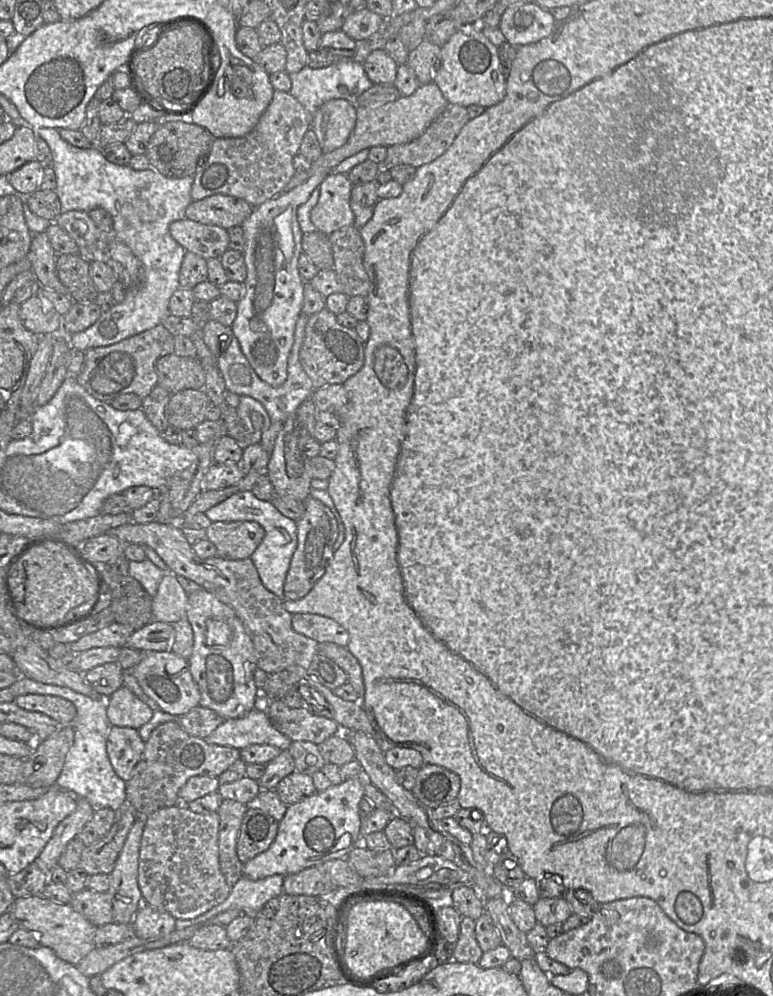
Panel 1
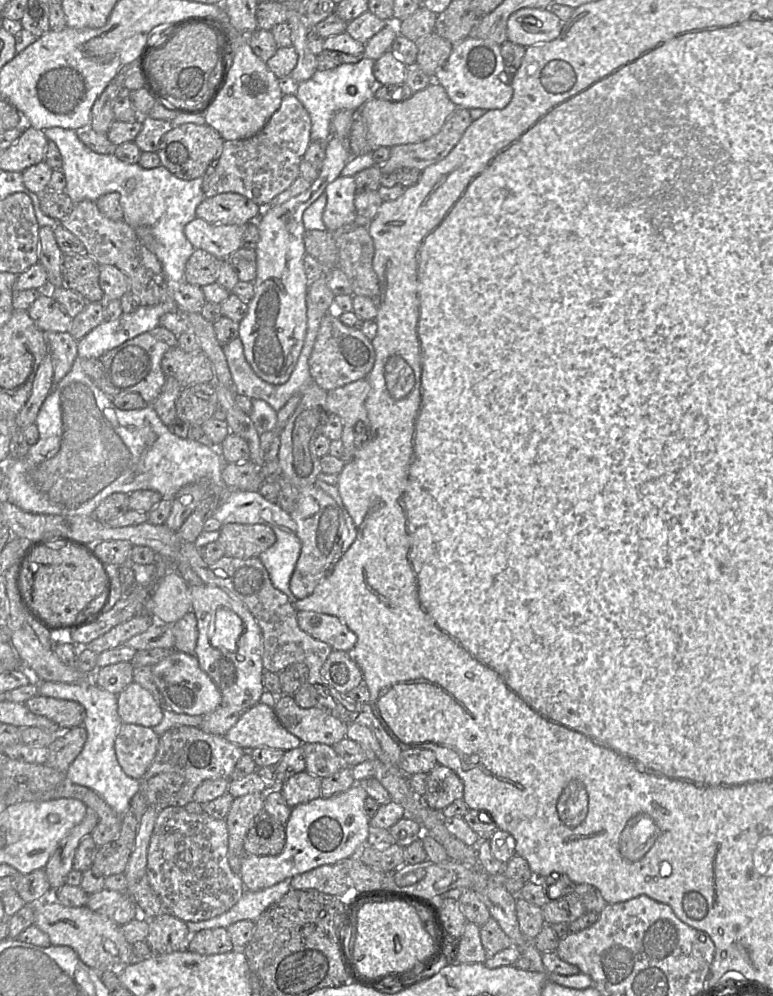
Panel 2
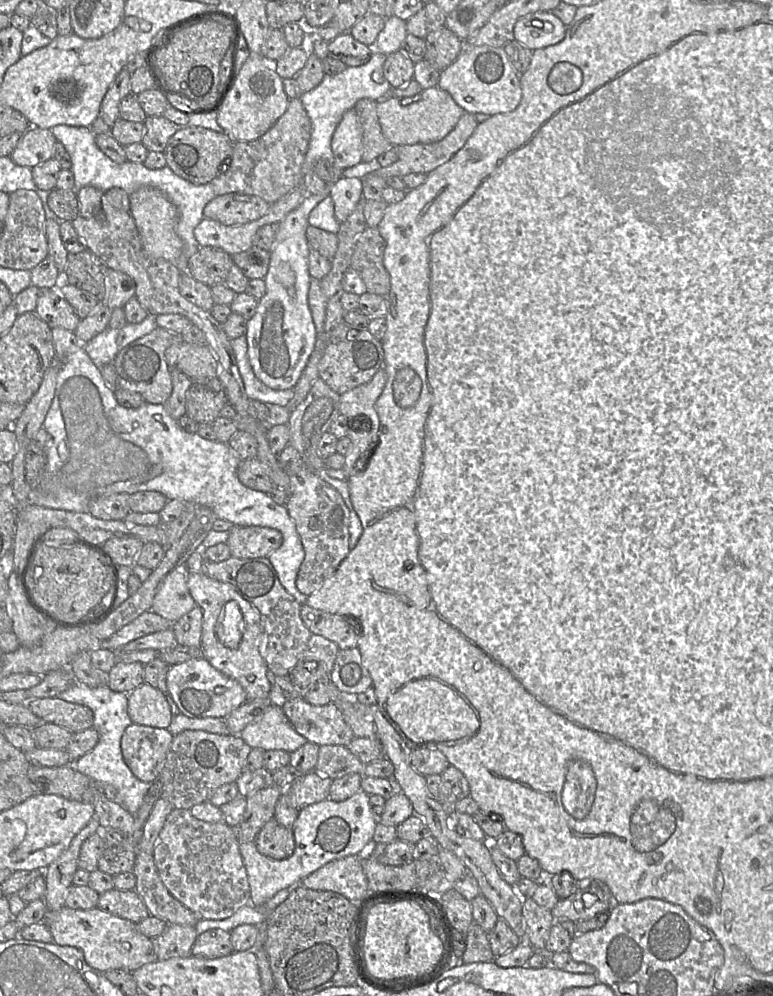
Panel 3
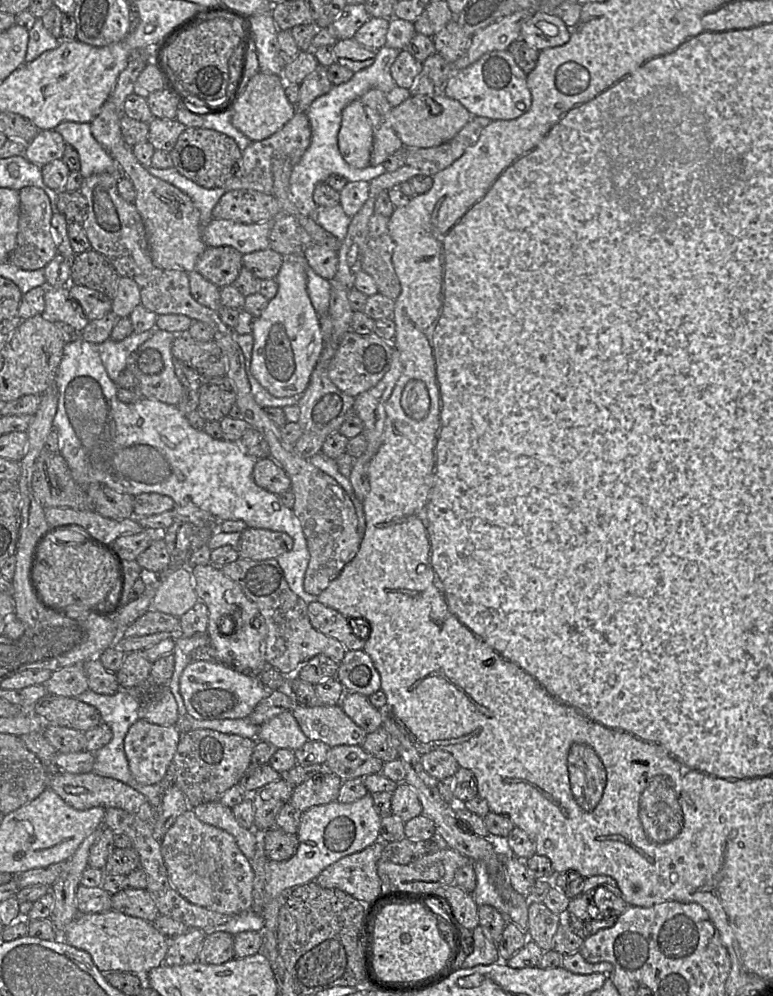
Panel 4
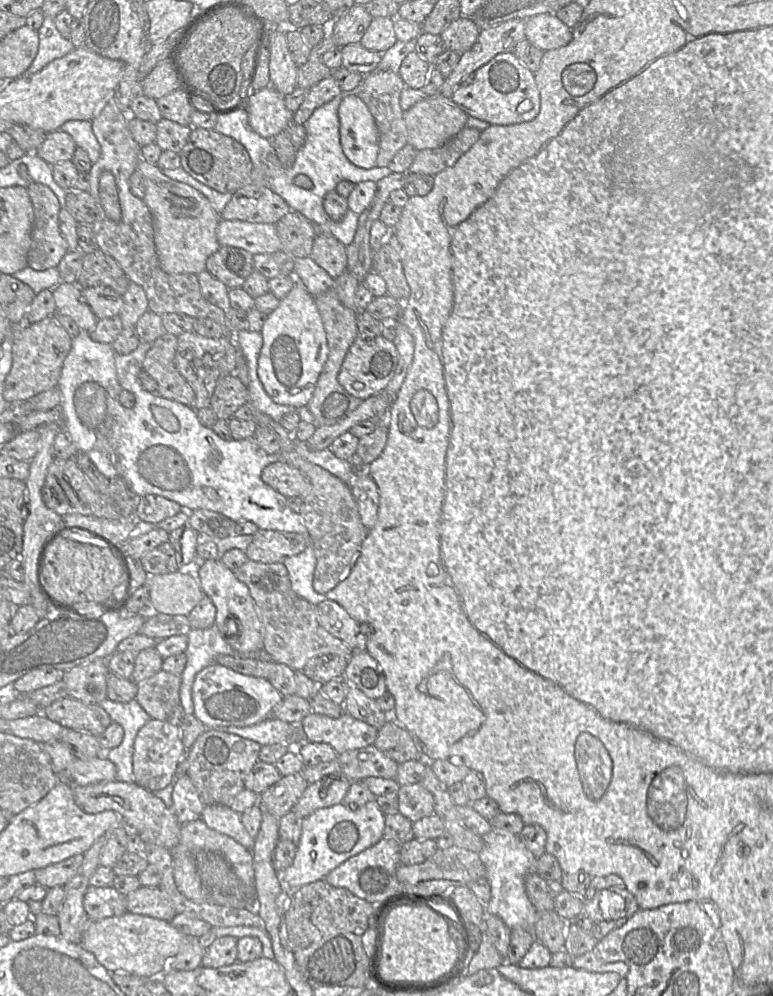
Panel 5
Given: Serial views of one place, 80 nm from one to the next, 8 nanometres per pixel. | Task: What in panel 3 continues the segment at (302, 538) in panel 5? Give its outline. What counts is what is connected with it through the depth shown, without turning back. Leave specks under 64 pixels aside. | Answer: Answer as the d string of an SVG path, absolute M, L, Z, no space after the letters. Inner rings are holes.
M233 526L226 541L231 556L240 559L268 557L282 542L282 534L273 528Z

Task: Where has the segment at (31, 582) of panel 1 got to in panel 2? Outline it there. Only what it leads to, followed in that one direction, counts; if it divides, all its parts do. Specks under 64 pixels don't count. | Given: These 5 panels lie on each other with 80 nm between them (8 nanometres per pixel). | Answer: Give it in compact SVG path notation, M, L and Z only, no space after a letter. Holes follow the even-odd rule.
M69 542L37 547L18 570L16 585L22 599L40 620L57 625L80 621L102 608L109 578L91 550Z

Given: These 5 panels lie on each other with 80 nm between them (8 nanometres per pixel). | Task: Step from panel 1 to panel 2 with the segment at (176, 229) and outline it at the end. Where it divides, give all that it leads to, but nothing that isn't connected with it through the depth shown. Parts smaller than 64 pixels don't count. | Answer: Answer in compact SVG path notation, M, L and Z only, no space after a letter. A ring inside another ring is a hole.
M195 218L184 228L184 234L195 249L204 250L220 260L243 247L243 234L248 224L212 224Z

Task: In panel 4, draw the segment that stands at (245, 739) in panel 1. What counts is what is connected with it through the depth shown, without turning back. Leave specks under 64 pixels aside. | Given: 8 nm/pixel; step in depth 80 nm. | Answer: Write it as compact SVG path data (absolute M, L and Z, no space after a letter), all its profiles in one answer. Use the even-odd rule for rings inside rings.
M283 712L259 728L257 741L268 742L278 749L296 751L307 741L291 712Z

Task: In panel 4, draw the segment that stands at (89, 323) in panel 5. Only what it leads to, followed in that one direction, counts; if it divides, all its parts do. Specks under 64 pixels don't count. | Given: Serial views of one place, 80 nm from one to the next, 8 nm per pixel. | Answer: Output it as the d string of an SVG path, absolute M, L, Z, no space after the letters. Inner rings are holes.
M48 286L44 299L45 310L41 316L50 322L64 322L78 332L89 323L79 303L70 296L67 286Z

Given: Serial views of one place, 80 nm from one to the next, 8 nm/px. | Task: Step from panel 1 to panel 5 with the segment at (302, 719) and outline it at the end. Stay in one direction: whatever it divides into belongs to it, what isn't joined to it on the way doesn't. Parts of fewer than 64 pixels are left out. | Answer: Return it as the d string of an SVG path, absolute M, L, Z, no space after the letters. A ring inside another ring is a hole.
M311 713L300 723L303 742L328 744L338 754L373 746L378 732L347 713L338 718Z

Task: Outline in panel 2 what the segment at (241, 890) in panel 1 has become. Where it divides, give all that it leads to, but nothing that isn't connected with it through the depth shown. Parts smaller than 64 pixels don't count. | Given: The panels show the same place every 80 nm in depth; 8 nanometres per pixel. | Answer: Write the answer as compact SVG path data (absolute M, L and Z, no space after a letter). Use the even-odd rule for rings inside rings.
M287 878L257 892L245 890L238 902L225 913L209 920L185 923L191 934L196 934L205 929L227 928L241 920L256 921L268 907L278 902L292 889L291 879Z

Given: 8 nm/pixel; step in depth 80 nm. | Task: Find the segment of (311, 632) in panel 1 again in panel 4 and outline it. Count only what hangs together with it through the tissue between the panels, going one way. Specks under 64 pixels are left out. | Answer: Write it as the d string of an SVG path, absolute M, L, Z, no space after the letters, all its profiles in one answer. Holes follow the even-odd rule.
M318 601L308 604L308 616L316 630L341 642L347 651L363 649L364 635L363 632L359 634L355 620L350 621L338 611Z

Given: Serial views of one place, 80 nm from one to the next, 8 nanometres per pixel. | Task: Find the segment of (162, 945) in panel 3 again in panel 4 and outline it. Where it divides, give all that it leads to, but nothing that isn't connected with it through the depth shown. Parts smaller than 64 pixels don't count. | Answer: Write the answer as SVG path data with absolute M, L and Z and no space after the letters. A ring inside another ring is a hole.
M191 928L182 935L168 937L168 950L163 961L164 964L185 965L197 961L205 936L202 930Z

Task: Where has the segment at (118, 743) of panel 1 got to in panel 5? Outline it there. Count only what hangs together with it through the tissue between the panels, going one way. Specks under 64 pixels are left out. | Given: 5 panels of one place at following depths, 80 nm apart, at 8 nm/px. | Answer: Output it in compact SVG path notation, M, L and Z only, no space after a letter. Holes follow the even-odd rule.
M151 718L137 733L133 746L134 783L149 791L164 789L175 779L175 773L185 754L179 727L168 721Z

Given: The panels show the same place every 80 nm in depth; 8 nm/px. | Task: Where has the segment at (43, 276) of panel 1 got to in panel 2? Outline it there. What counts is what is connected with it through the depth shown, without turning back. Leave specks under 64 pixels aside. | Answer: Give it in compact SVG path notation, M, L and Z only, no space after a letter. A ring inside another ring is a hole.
M49 226L40 227L38 263L46 269L50 288L63 286L61 269L63 256L64 254L56 242L53 228Z

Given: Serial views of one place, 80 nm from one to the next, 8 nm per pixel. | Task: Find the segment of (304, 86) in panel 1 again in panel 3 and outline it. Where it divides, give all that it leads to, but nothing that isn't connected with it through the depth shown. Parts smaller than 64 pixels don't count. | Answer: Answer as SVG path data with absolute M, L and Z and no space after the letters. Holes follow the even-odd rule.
M373 51L371 57L361 66L346 67L336 75L326 75L314 89L300 95L299 99L311 122L311 137L305 160L302 165L302 176L308 171L314 171L319 160L327 160L333 164L334 156L331 148L333 134L345 112L355 107L361 99L378 101L390 96L391 84L383 75L383 65L387 55Z

